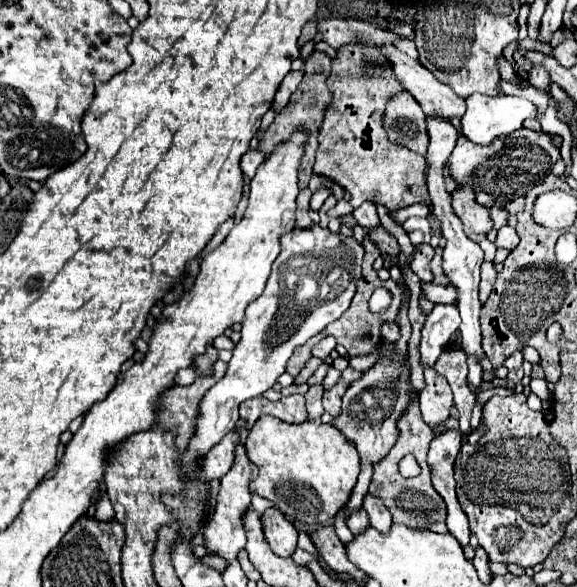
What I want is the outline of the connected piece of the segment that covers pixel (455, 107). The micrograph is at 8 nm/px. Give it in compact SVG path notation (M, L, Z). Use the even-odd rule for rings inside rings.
M358 40L356 44L362 44L362 46L376 46L376 48L380 50L380 54L382 54L382 56L386 58L386 62L392 66L392 70L394 70L398 82L402 82L402 88L404 88L406 92L410 92L410 94L416 98L416 102L422 106L422 110L424 110L426 116L432 116L432 118L446 118L446 120L450 122L452 118L462 118L462 114L466 112L466 102L464 102L450 86L438 82L438 80L432 76L430 70L426 70L424 66L420 66L414 58L402 54L402 52L400 52L398 48L394 48L392 44L374 44L374 42L370 42L370 40Z

